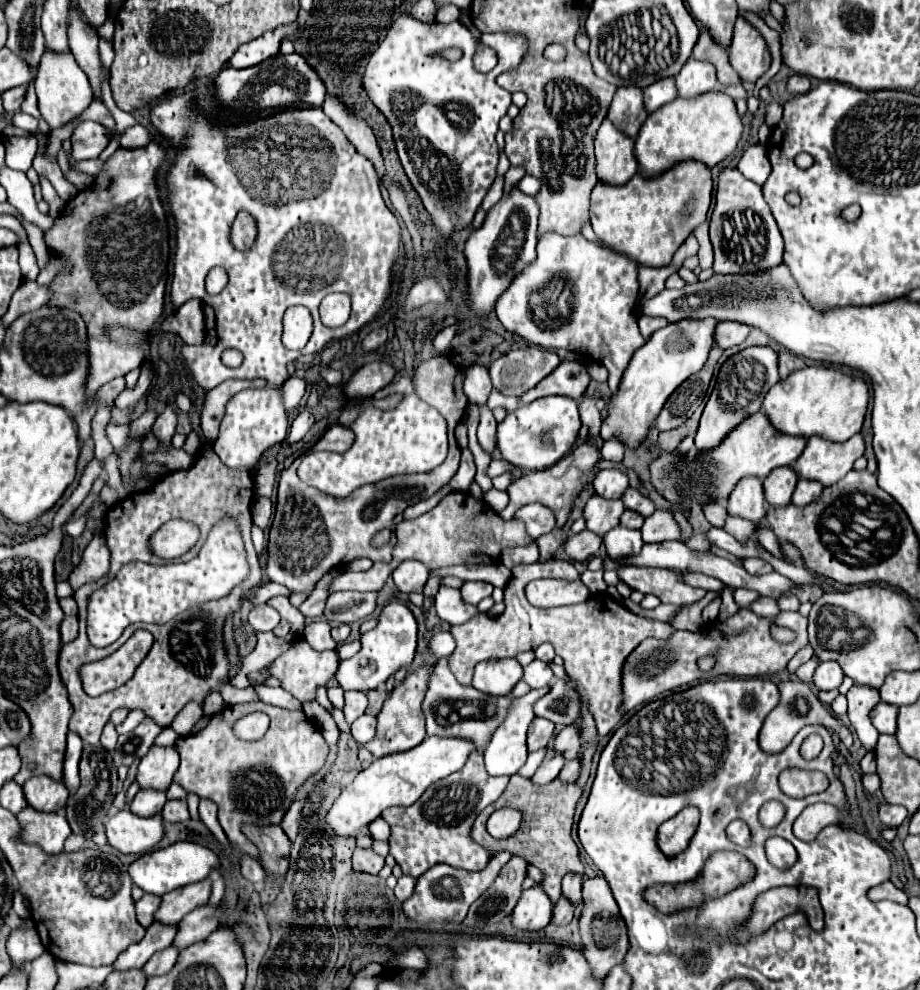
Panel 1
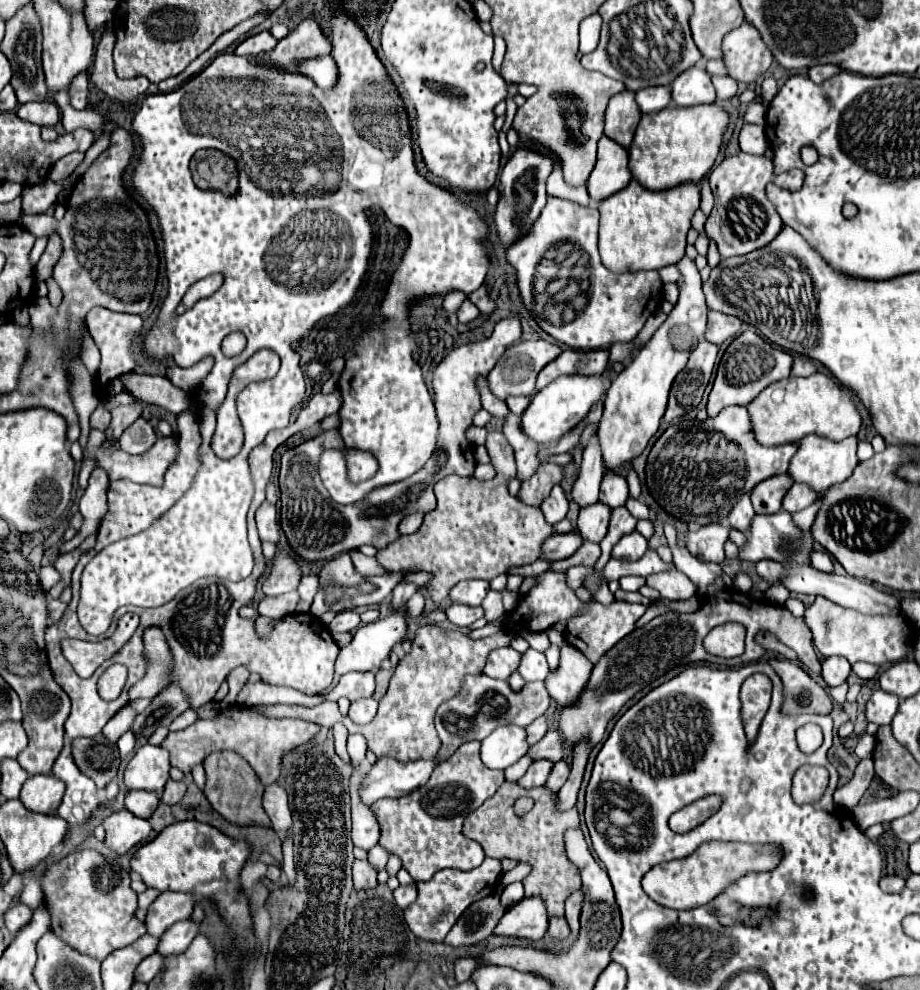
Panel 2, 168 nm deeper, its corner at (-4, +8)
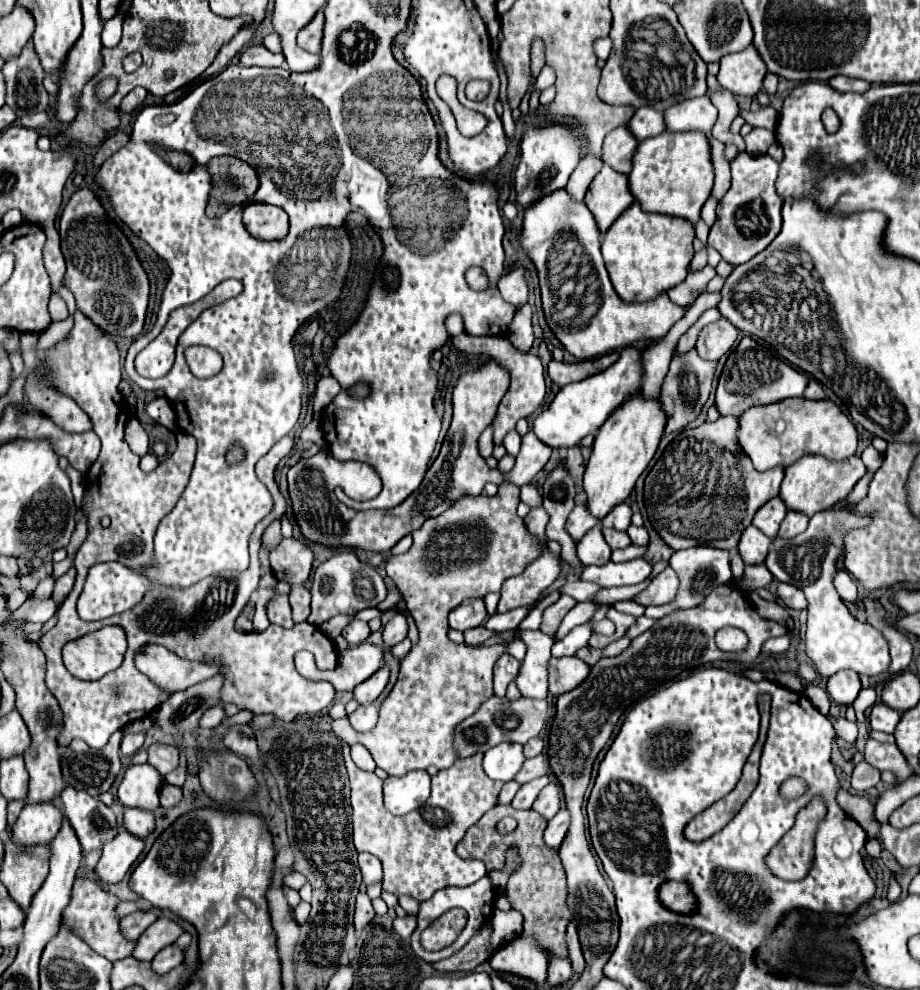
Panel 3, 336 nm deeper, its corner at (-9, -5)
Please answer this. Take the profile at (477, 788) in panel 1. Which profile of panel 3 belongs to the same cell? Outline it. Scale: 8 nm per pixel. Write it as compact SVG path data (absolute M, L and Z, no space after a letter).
M343 743L343 759L347 765L347 773L349 773L349 781L351 781L351 807L353 807L353 839L355 839L355 847L357 851L369 851L375 857L379 857L379 861L383 863L383 889L391 891L395 895L411 895L417 901L427 901L435 891L449 887L449 885L471 885L475 881L479 881L481 877L487 875L485 863L479 859L461 859L455 853L457 843L463 839L465 831L475 825L489 809L493 809L497 805L499 793L503 789L503 783L493 781L485 775L481 759L483 755L477 753L473 757L467 759L457 759L449 769L441 769L433 781L431 781L431 797L425 801L423 807L419 807L417 811L411 811L403 817L395 817L391 815L385 807L383 807L383 797L381 797L381 779L375 773L367 773L361 771L349 757L349 745Z

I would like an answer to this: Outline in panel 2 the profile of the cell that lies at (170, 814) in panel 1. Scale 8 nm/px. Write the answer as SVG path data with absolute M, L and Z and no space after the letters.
M168 780L164 786L164 792L160 796L160 800L164 804L176 804L182 800L182 796L186 794L186 784L184 782L176 782L176 780Z

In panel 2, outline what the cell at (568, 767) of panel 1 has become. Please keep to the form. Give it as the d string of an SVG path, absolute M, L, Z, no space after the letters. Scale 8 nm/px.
M560 760L560 762L554 764L554 768L552 768L552 772L550 772L550 776L548 776L548 780L546 780L544 786L546 786L550 792L556 794L556 792L562 788L562 784L568 780L568 774L570 774L570 768L568 768L566 760Z

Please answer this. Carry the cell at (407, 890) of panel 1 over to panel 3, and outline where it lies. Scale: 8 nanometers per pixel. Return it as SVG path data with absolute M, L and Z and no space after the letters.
M405 915L405 917L397 917L395 923L393 923L393 929L403 937L403 939L409 939L411 933L415 931L417 927L417 917L415 915Z

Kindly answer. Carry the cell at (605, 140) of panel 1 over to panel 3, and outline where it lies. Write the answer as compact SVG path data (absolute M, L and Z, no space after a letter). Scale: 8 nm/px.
M609 165L601 167L585 195L585 205L595 215L603 233L633 201L627 175L611 169Z

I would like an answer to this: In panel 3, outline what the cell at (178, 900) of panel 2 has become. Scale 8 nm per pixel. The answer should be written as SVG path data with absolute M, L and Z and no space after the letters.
M159 917L137 939L137 947L133 951L133 957L139 959L139 961L153 961L157 951L171 945L171 943L175 943L181 933L183 933L183 927L179 923L175 923L169 917Z

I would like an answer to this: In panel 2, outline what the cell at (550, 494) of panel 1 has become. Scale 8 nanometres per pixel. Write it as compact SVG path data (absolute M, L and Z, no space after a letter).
M540 464L536 474L530 480L522 482L518 498L524 504L540 506L540 502L546 498L546 494L550 494L552 486L558 482L562 482L562 468L556 464Z

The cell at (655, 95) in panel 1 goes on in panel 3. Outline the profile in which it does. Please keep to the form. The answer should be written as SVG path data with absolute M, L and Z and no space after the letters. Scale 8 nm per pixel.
M641 107L641 109L635 111L635 115L627 123L627 127L635 135L635 139L655 137L655 135L659 135L659 133L665 131L663 113L657 111L657 109L653 109L653 107Z

